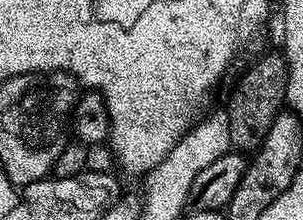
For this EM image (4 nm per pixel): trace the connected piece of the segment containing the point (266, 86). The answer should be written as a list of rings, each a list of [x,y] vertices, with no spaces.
[[[282,55],[263,56],[239,81],[227,100],[225,111],[229,122],[229,136],[236,151],[253,152],[263,144],[265,134],[279,117],[287,99],[287,61]]]

